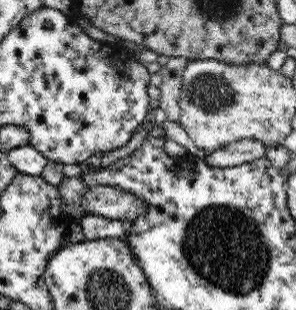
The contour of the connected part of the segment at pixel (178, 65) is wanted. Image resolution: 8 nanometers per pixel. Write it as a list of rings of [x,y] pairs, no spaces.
[[[170,58],[168,63],[159,70],[162,83],[159,85],[159,107],[167,115],[167,123],[180,125],[181,109],[180,95],[182,89],[183,72],[189,60],[185,58]]]

